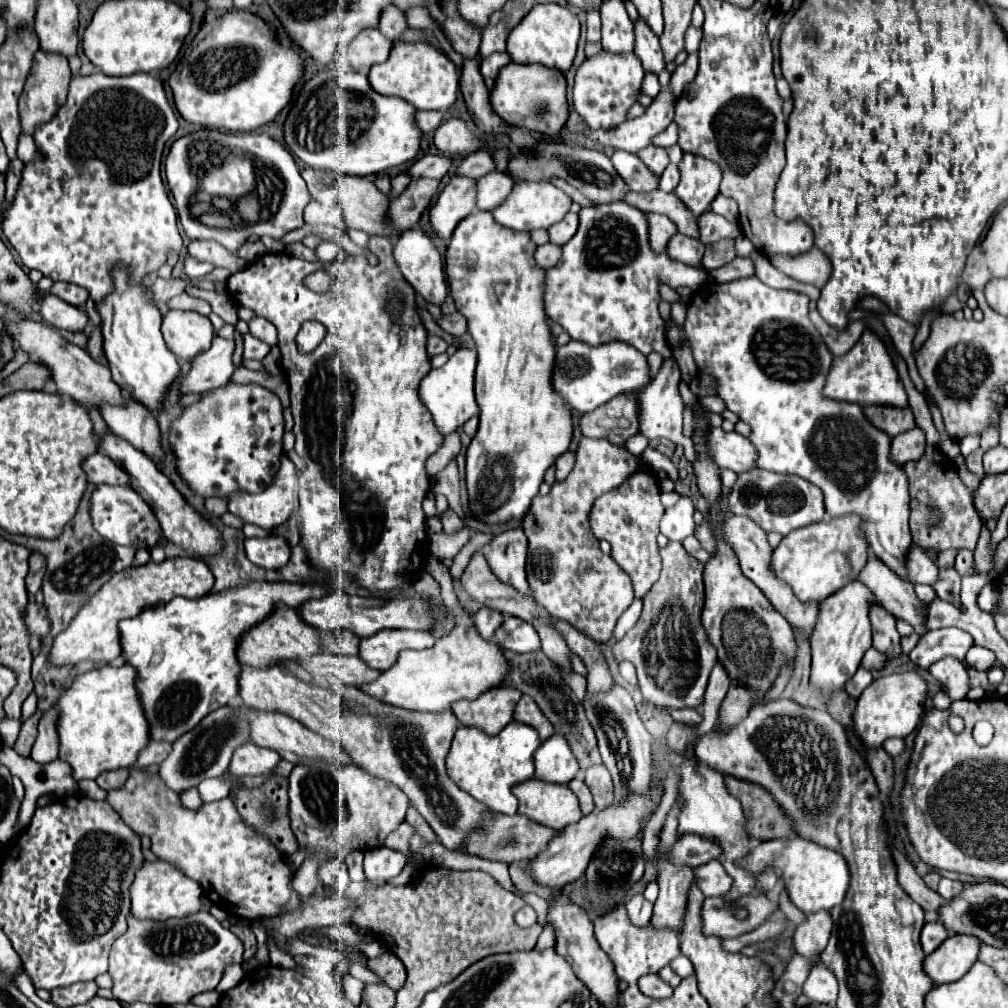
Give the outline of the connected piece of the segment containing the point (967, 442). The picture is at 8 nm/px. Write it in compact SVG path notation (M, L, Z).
M966 435L962 441L960 441L960 449L962 449L962 455L968 457L972 451L976 451L980 447L980 437L978 435Z

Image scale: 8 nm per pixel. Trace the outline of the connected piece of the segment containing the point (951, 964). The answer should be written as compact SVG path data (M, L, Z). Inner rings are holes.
M952 935L934 953L924 957L924 971L936 983L952 983L964 977L978 959L980 941L972 935Z

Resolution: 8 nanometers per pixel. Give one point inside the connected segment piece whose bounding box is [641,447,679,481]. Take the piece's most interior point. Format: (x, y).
(651, 457)

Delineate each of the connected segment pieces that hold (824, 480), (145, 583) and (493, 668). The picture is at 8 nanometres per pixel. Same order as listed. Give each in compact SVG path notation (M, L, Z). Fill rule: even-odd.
M758 277L712 285L694 295L682 331L672 321L668 323L668 339L672 347L682 341L680 337L690 341L698 369L718 379L718 395L724 399L726 407L742 421L752 425L750 441L760 453L758 467L782 475L798 475L818 485L824 493L824 505L830 517L850 513L860 515L864 519L864 531L874 555L882 559L894 573L904 577L904 555L912 543L908 529L910 493L904 465L898 465L890 459L888 433L882 433L878 427L874 427L858 403L836 401L822 395L826 375L832 365L832 353L808 317L808 301L810 299L804 293L772 289ZM764 337L766 367L758 355Z
M176 557L164 559L162 563L148 561L140 567L130 567L122 573L116 573L74 617L74 621L64 629L52 645L50 663L52 665L78 665L80 661L94 661L94 663L110 663L120 653L120 631L118 621L126 617L136 617L140 611L154 607L158 603L168 603L176 595L196 599L210 593L214 585L214 575L208 565L200 559L192 557Z
M428 555L424 569L440 583L442 587L442 603L456 617L454 629L436 639L436 645L422 651L402 651L396 665L384 671L376 681L362 685L362 691L410 711L446 711L454 701L460 699L476 699L486 689L500 687L510 673L510 665L496 643L480 637L476 625L468 617L468 613L460 607L458 597L454 593L454 583L448 567Z

